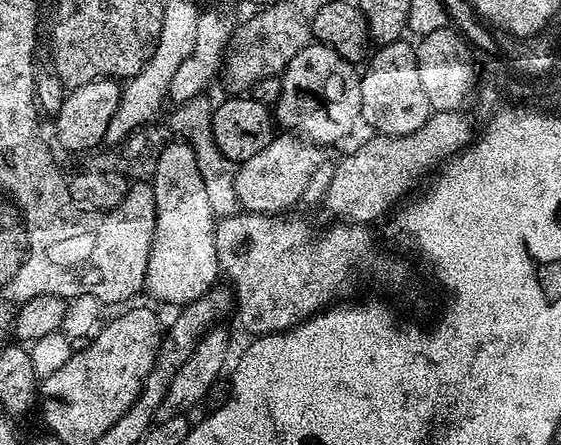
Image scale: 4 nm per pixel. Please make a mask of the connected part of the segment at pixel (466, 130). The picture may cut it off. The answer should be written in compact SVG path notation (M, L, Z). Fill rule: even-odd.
M430 112L427 123L419 131L398 137L373 135L354 153L347 154L334 167L325 189L325 205L337 216L334 218L365 227L370 224L368 221L379 220L388 209L396 210L430 174L473 144L475 129L473 133L472 123L463 114Z

